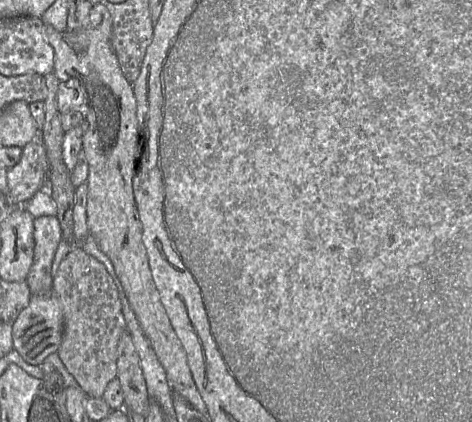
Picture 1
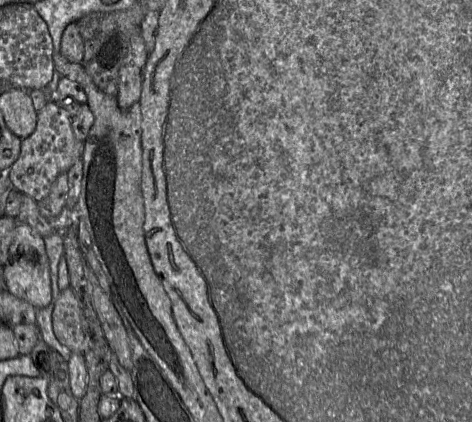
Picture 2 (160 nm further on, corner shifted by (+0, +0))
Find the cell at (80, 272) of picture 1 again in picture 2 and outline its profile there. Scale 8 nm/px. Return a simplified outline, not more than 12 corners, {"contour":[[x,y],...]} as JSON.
{"contour":[[70,287],[55,303],[52,328],[71,353],[89,348],[89,324]]}

